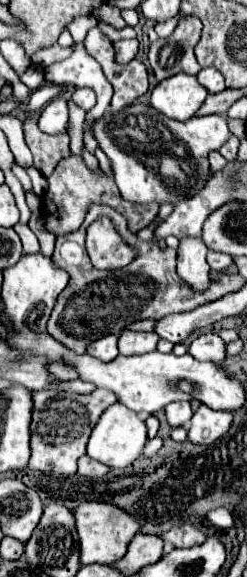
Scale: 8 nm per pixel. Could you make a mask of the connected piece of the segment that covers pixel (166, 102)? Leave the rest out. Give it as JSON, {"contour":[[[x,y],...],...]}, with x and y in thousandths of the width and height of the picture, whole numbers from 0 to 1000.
{"contour":[[[721,127],[648,140],[615,154],[615,185],[713,210],[761,210],[826,179],[842,158],[785,130]]]}

